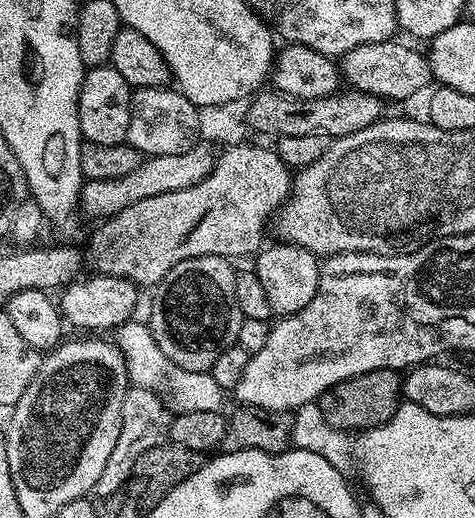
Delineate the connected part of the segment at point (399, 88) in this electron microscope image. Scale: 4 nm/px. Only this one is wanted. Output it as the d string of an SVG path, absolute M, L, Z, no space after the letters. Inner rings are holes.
M396 41L375 42L343 54L338 62L341 79L351 89L373 94L385 100L414 97L427 82L430 82L428 59L421 51L419 54L418 51Z

